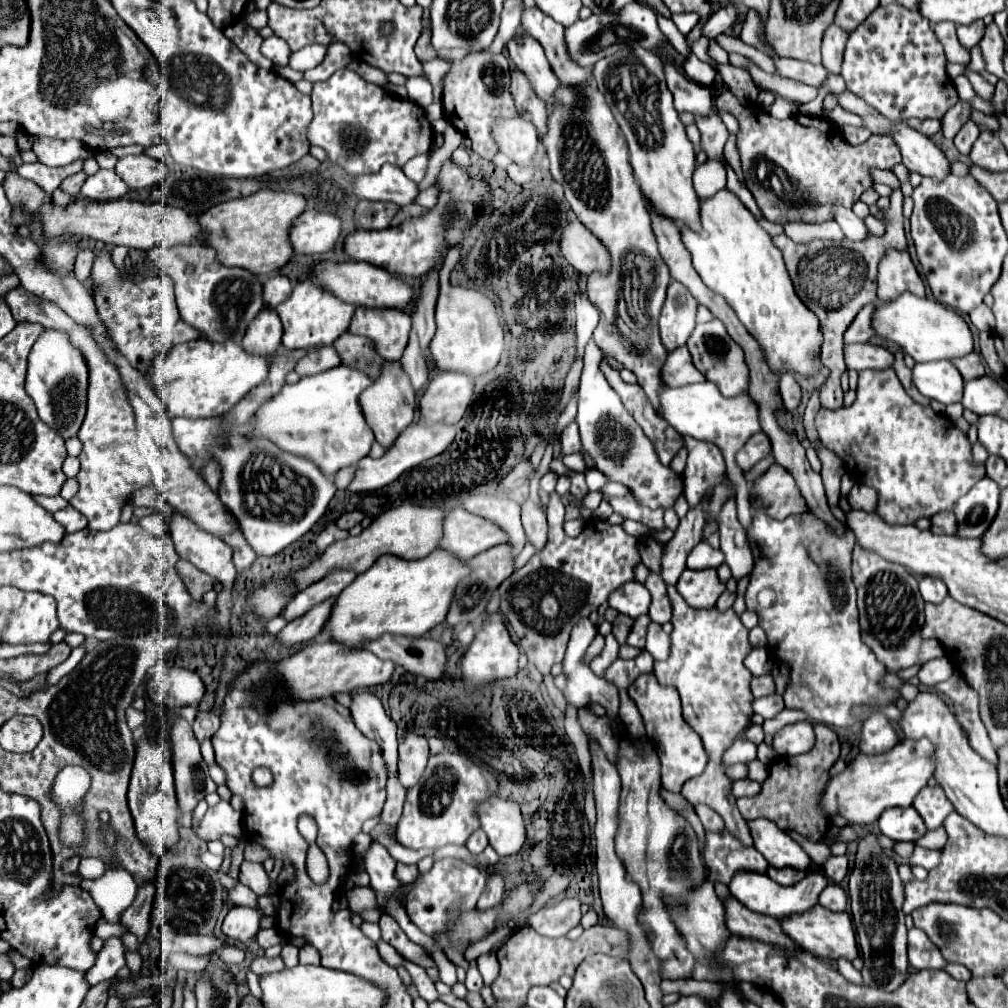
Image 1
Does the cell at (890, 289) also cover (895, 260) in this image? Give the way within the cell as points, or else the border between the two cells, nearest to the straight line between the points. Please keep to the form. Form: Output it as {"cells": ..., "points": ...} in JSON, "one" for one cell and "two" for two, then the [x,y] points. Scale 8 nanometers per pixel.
{"cells":"one","points":[[887,280]]}

